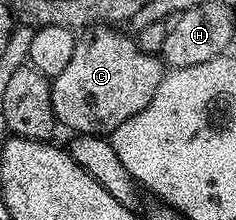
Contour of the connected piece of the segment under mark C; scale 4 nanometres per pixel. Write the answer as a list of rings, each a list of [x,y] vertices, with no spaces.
[[[94,25],[83,29],[77,35],[72,60],[64,70],[52,78],[52,108],[59,127],[67,126],[74,134],[101,134],[109,136],[113,130],[120,128],[124,120],[136,116],[136,112],[144,112],[156,96],[156,88],[160,88],[164,77],[164,63],[161,57],[143,54],[138,49],[137,41],[129,33],[123,32],[113,25]]]

